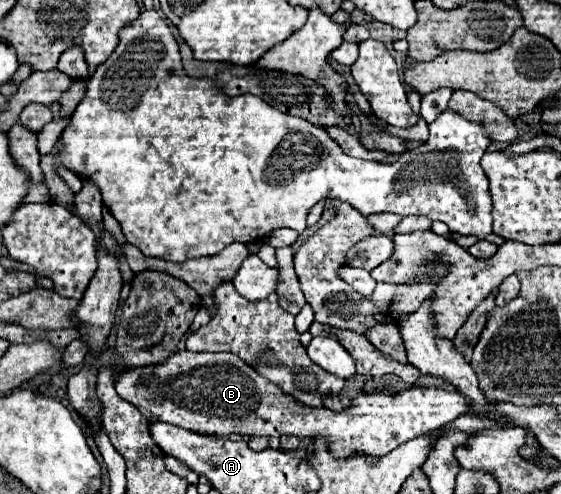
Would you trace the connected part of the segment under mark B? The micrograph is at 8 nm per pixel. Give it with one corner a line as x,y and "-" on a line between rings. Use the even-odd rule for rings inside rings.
186,349
176,351
160,365
122,371
114,387
116,393
132,403
150,423
164,421
216,437
230,437
232,433
264,437
324,435
336,457
348,457
352,453
390,453
404,441
440,429
440,425
454,421
472,407
470,399
458,391
410,387
398,397
358,395
354,399
356,405
346,411
330,411
326,407
312,409
288,397
270,381
264,381
264,377
232,353
194,353

